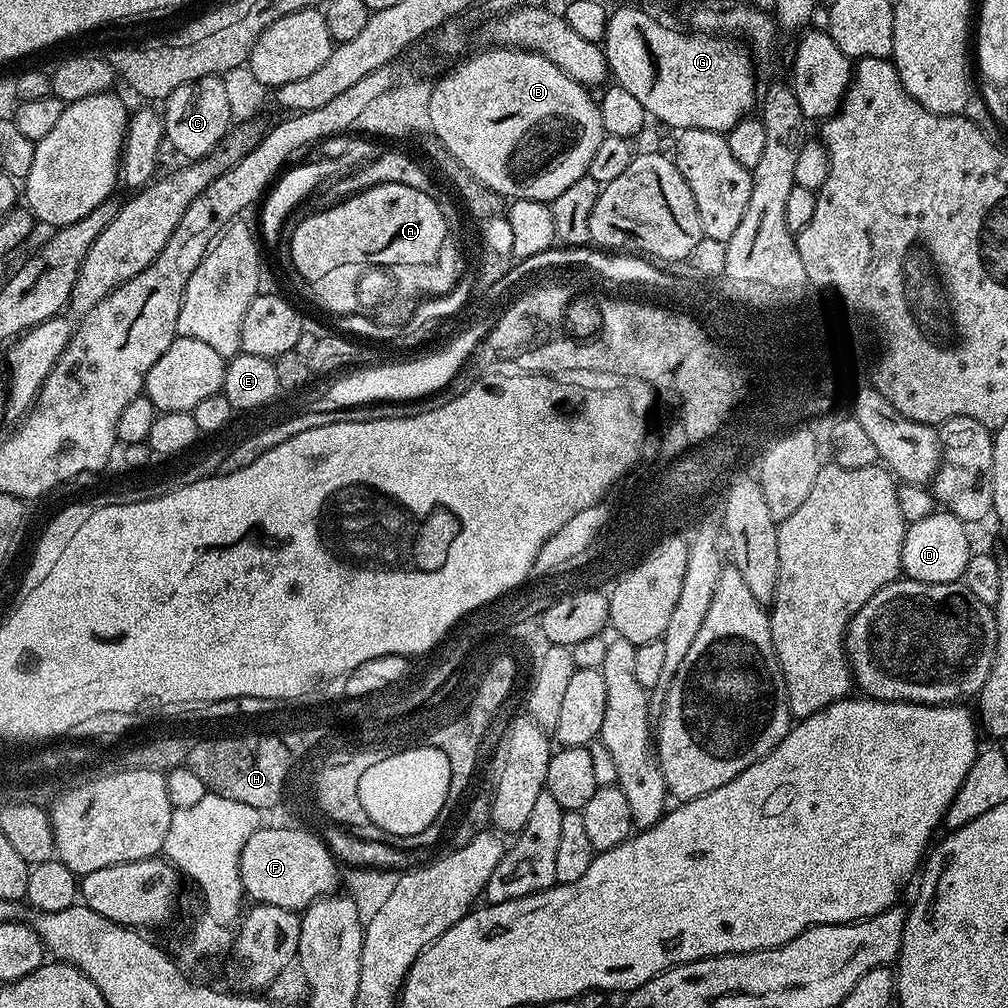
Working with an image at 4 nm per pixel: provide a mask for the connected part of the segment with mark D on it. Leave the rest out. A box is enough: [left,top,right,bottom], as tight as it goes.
[902,510,974,584]

